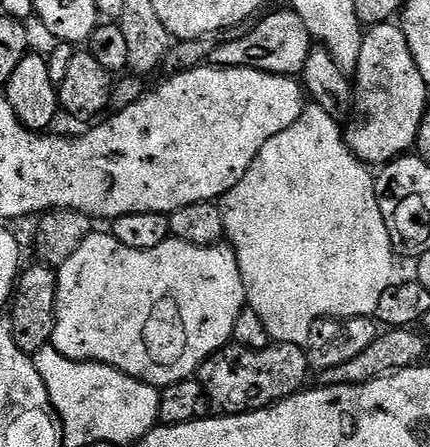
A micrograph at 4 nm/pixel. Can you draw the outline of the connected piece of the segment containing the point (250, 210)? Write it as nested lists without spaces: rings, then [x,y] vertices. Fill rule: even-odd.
[[[315,104],[305,105],[302,116],[298,116],[298,120],[294,120],[294,124],[290,124],[290,128],[286,128],[286,132],[278,132],[278,136],[274,136],[270,140],[266,140],[266,144],[262,144],[262,152],[258,152],[258,156],[254,156],[254,164],[250,164],[246,176],[242,176],[242,180],[238,180],[238,184],[234,188],[230,188],[230,192],[226,192],[223,198],[219,199],[218,207],[224,221],[227,245],[231,246],[233,252],[236,253],[238,268],[242,272],[247,309],[258,312],[262,324],[266,324],[266,332],[273,343],[285,342],[307,347],[308,341],[312,338],[312,325],[319,318],[367,319],[369,316],[375,315],[378,300],[382,300],[382,292],[386,292],[386,288],[390,288],[394,284],[392,273],[396,270],[395,260],[397,261],[397,259],[394,257],[386,220],[382,220],[382,208],[378,204],[373,171],[358,159],[354,151],[347,145],[341,123],[332,118],[330,112],[322,112],[322,108],[318,108]]]

